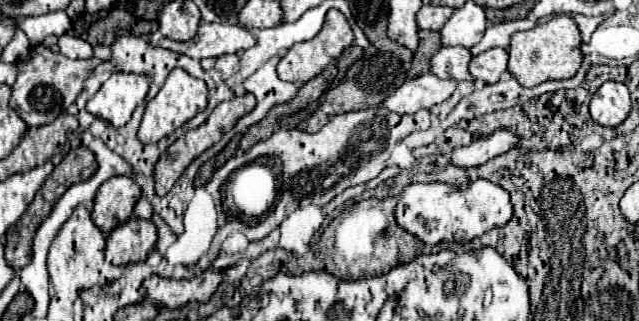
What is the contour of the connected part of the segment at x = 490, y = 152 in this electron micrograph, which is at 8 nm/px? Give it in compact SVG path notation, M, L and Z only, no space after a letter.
M495 130L493 134L485 138L477 138L473 144L463 146L453 152L453 164L461 168L469 166L481 166L491 158L497 158L501 154L507 154L519 144L519 134L513 130Z

